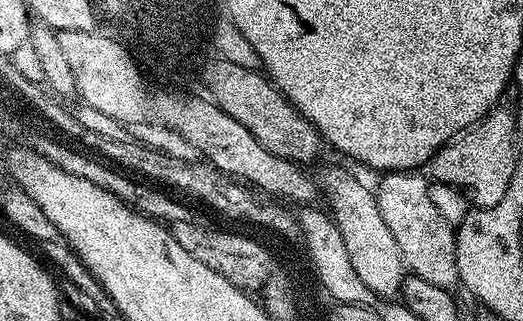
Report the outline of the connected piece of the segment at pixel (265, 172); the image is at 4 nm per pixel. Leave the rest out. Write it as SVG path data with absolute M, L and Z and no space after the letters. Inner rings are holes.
M69 26L69 32L63 36L56 33L54 41L60 52L71 59L83 96L89 97L105 113L108 121L119 121L125 127L148 127L155 123L162 128L172 128L181 142L189 141L201 153L199 156L221 173L249 186L257 185L273 198L285 202L297 201L300 207L315 202L312 200L316 197L316 189L318 193L318 181L304 170L307 168L266 151L266 147L262 147L262 143L258 143L258 139L254 139L254 135L250 135L238 119L226 115L226 111L219 109L212 100L203 96L191 97L188 93L178 93L182 91L173 91L168 87L147 85L137 76L124 50L113 45L110 39L75 33L75 29Z

